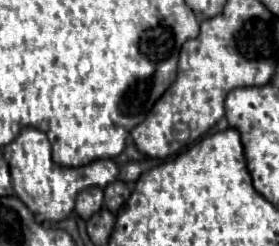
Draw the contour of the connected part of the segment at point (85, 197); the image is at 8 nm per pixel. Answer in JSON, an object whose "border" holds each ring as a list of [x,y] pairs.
{"border":[[[100,187],[84,189],[76,199],[76,213],[82,219],[90,219],[96,211],[102,209],[102,205],[104,205],[102,199],[104,199],[104,191]]]}

